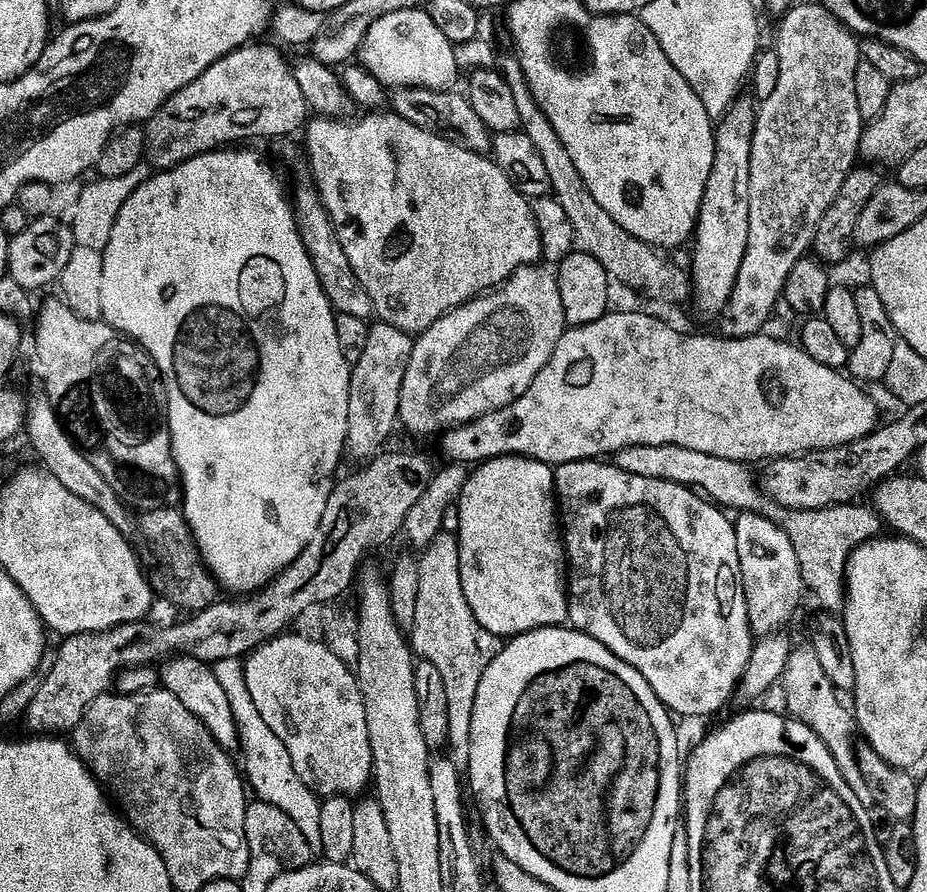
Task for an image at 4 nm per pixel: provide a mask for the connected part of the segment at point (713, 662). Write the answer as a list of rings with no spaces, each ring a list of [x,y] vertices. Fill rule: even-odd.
[[[599,459],[579,460],[569,464],[557,464],[554,471],[558,524],[562,529],[562,547],[566,557],[566,591],[569,601],[574,605],[574,611],[570,616],[571,623],[579,631],[602,642],[602,646],[606,646],[615,656],[622,658],[622,662],[634,666],[634,670],[638,670],[642,678],[650,682],[654,694],[663,702],[665,708],[677,717],[708,716],[711,712],[718,711],[727,700],[733,697],[750,662],[754,647],[754,633],[748,621],[744,586],[740,582],[740,563],[736,553],[736,530],[733,521],[727,520],[723,516],[725,513],[715,503],[709,502],[691,487],[676,484],[672,480],[642,478],[638,474],[626,474],[626,470],[617,468],[612,462],[601,462]],[[626,604],[630,606],[634,604],[634,608],[628,610]]]

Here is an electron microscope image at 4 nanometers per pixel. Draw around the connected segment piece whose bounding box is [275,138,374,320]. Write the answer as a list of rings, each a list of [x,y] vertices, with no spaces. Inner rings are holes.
[[[292,138],[277,139],[275,144],[277,158],[284,160],[285,166],[292,171],[292,176],[296,179],[294,217],[298,225],[300,240],[304,243],[308,257],[312,259],[312,265],[315,266],[316,273],[320,276],[324,293],[332,301],[333,309],[341,317],[349,316],[352,320],[364,320],[368,315],[371,317],[374,311],[370,294],[362,286],[362,282],[356,280],[354,270],[346,258],[346,252],[340,248],[337,229],[328,214],[328,209],[320,200],[320,193],[316,190],[315,183],[310,175],[309,165],[306,163],[301,149],[300,152],[296,149],[296,144]]]

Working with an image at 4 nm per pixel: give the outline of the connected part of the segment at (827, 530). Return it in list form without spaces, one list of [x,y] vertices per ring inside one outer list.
[[[732,480],[736,484],[736,500],[748,500],[752,504],[750,512],[759,512],[778,521],[780,527],[787,528],[788,537],[794,546],[794,554],[798,556],[798,566],[802,570],[805,589],[816,595],[820,604],[841,603],[846,591],[846,567],[848,557],[855,548],[866,541],[881,535],[882,521],[871,507],[863,508],[863,503],[853,502],[839,504],[833,508],[810,510],[809,512],[792,512],[789,508],[774,507],[771,500],[757,488],[748,488],[751,480]]]

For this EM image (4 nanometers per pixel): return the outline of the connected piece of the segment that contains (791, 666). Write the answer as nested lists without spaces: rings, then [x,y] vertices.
[[[810,642],[797,643],[793,647],[787,658],[786,668],[780,676],[779,687],[784,694],[785,713],[792,719],[802,722],[803,725],[809,726],[810,730],[818,734],[822,742],[826,743],[847,785],[858,798],[858,802],[862,803],[866,809],[873,809],[876,802],[862,777],[860,766],[855,758],[856,742],[853,741],[856,732],[855,715],[849,707],[847,709],[840,702],[839,691],[826,676],[826,672],[818,661],[816,650]]]

